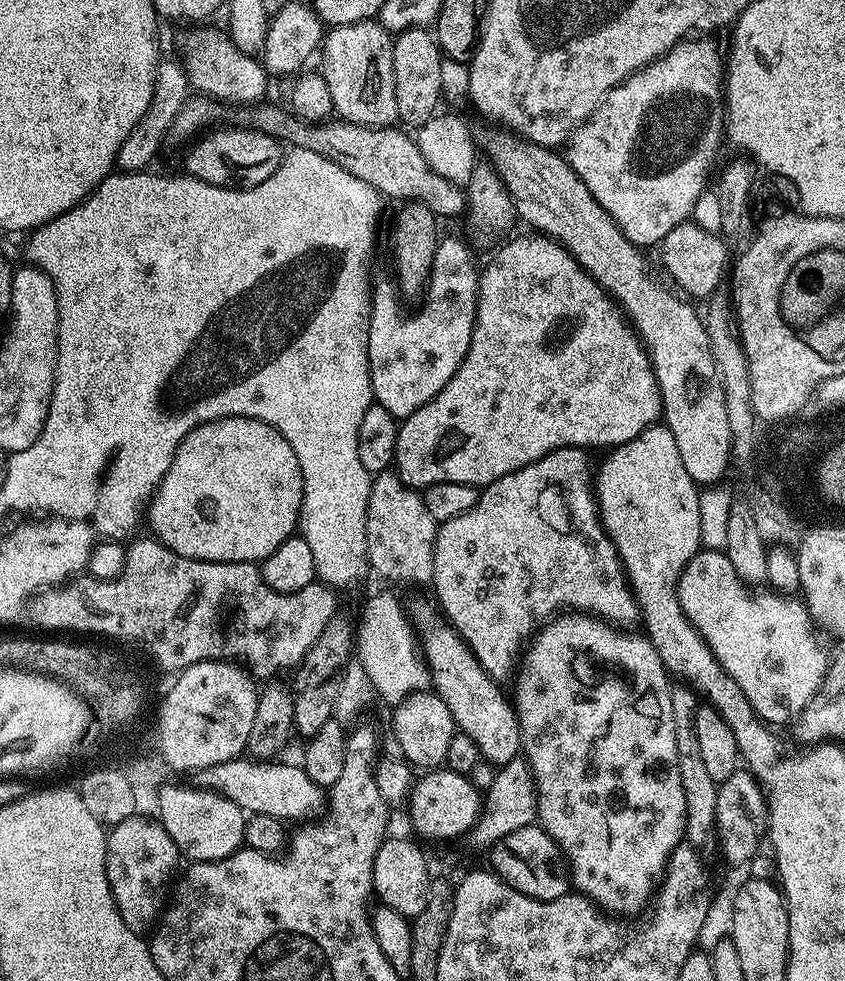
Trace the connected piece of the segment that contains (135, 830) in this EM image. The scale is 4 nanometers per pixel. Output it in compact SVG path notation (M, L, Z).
M142 814L132 815L111 825L107 837L106 878L122 922L126 922L126 926L130 926L130 930L137 934L147 933L157 923L165 907L177 871L178 849L174 838L166 834L159 819L147 820Z

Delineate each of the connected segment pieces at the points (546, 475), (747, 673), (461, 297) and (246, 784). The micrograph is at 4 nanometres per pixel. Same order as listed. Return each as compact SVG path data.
M559 448L554 450L543 456L541 460L535 460L533 464L527 464L502 478L498 478L493 484L483 485L480 488L480 497L474 502L474 506L470 506L470 510L466 510L466 514L458 514L458 518L445 520L437 527L436 539L432 543L433 574L430 588L436 591L436 596L440 599L440 604L438 603L439 611L446 617L448 623L456 629L460 637L466 641L469 650L474 653L481 666L493 678L501 678L500 676L506 675L508 671L508 675L513 671L518 655L521 653L522 645L537 627L536 620L541 619L540 621L543 621L545 618L551 617L557 610L581 610L583 613L593 614L610 622L632 620L635 616L637 619L636 599L633 598L632 589L626 583L626 577L620 567L620 559L616 554L616 548L613 547L608 535L605 534L604 525L601 524L598 517L594 490L590 485L590 468L588 472L588 460L584 456L587 455L583 448Z
M701 550L686 562L676 584L678 602L686 618L702 637L704 644L714 654L716 661L723 666L726 674L738 682L742 694L750 702L757 717L769 725L784 724L793 721L805 705L812 700L812 695L820 688L824 675L828 673L829 653L820 649L818 641L812 637L814 625L807 608L796 598L767 594L755 600L748 592L744 581L738 578L734 566L724 550Z
M441 239L436 245L436 253L434 254L434 262L432 263L432 275L428 278L426 299L423 301L425 304L420 308L420 316L412 316L409 320L403 320L403 318L392 308L379 308L379 306L373 307L372 321L370 322L370 330L368 331L368 369L370 370L370 378L372 379L372 395L375 403L382 405L386 410L390 410L392 416L403 418L410 414L414 414L414 410L426 406L426 402L430 402L434 397L436 397L438 390L442 390L442 386L446 386L446 382L450 382L450 378L454 378L458 366L466 358L466 350L470 348L473 321L476 316L477 287L478 268L475 268L475 266L472 265L472 258L468 254L467 248L464 245L459 244L456 240Z
M239 756L224 763L195 769L191 775L191 785L230 798L245 813L264 813L281 820L290 817L303 819L302 816L316 807L319 800L321 803L321 789L311 782L301 765L261 762L254 758L244 759L245 757Z

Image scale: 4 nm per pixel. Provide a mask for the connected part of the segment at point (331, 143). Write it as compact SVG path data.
M268 103L253 107L253 121L251 120L251 123L266 135L275 136L281 142L289 140L289 145L314 150L314 154L322 154L322 158L342 166L342 170L354 174L354 178L362 178L362 182L374 186L374 190L380 193L381 197L388 199L389 196L392 200L400 200L399 202L419 201L438 218L456 216L465 211L465 189L437 175L422 158L415 139L399 132L404 131L399 127L367 128L339 118L329 118L323 122L305 122L300 117L293 116L291 111L283 107L275 108Z

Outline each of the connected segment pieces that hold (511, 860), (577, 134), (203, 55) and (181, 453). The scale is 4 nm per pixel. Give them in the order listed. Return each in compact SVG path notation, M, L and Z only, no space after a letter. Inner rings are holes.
M533 822L503 836L492 845L491 871L511 888L535 900L557 900L570 892L570 872L557 844L544 833L539 823Z
M688 38L681 40L665 56L658 57L645 68L640 68L631 76L626 77L617 88L609 90L599 106L592 111L592 115L579 125L566 140L568 165L576 171L578 178L582 178L586 190L590 190L592 197L600 203L602 210L606 210L606 214L622 230L625 238L637 246L659 245L660 241L666 238L666 234L674 230L674 226L685 223L691 217L698 198L709 187L708 175L711 174L712 163L715 162L716 155L720 152L720 139L723 136L725 139L726 136L726 92L722 87L722 77L726 72L725 61L720 61L716 56L692 56L692 42Z
M208 26L189 27L192 29L180 40L178 60L189 85L195 91L196 88L200 91L197 93L216 102L230 100L236 104L240 102L252 104L263 101L264 91L268 88L268 80L270 81L263 63L251 55L240 53L221 29L219 32L216 28L204 27Z
M223 416L221 420L211 420L205 424L199 424L197 428L192 428L186 434L185 438L176 447L176 452L172 455L167 471L164 472L154 491L150 496L150 503L146 508L146 524L152 527L151 535L165 544L170 550L174 550L179 556L194 558L195 560L213 560L214 562L242 562L250 564L253 562L263 562L282 542L286 542L289 536L297 531L298 521L304 502L304 479L302 470L298 466L298 454L282 438L274 426L270 426L261 420L246 418L245 416Z

